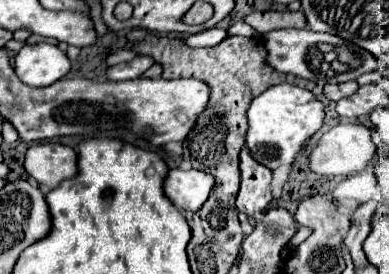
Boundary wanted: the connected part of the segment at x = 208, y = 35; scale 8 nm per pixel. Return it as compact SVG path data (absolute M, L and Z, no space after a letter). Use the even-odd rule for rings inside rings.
M211 27L211 29L205 29L205 31L201 31L201 33L189 35L189 37L185 39L185 43L191 45L191 47L211 47L211 45L223 41L225 37L227 37L227 31L225 31L225 29L221 29L221 27Z

